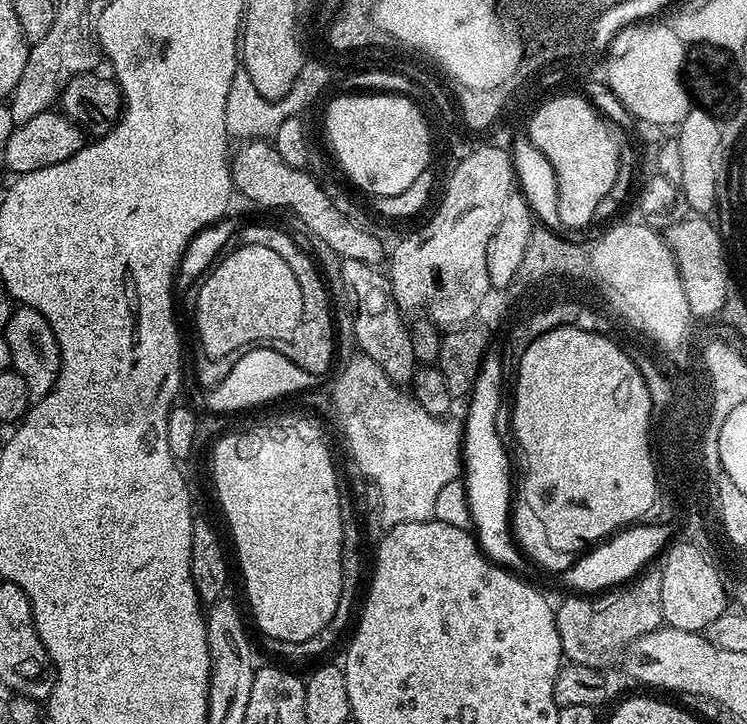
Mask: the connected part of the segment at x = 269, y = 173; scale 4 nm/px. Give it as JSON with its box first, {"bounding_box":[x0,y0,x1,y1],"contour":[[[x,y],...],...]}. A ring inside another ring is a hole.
{"bounding_box":[230,138,386,266],"contour":[[[261,138],[259,140],[250,140],[239,145],[240,148],[235,149],[234,155],[230,160],[230,167],[232,169],[232,183],[235,191],[240,192],[248,200],[253,200],[256,204],[261,204],[264,208],[289,208],[306,227],[313,233],[311,234],[315,239],[326,242],[328,246],[344,260],[357,260],[363,264],[371,264],[373,266],[379,265],[380,259],[385,259],[386,248],[384,252],[384,244],[372,232],[367,232],[364,228],[359,228],[334,201],[328,197],[328,192],[315,180],[314,177],[308,173],[304,168],[295,168],[290,166],[287,162],[278,155],[276,149],[267,139]]]}

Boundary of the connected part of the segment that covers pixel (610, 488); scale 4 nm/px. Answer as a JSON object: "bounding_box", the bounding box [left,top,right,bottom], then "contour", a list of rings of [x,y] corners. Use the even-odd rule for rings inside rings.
{"bounding_box":[511,326,658,547],"contour":[[[574,326],[550,329],[548,333],[535,338],[522,354],[520,368],[516,372],[516,400],[511,401],[512,435],[515,443],[520,443],[524,451],[524,460],[528,465],[524,468],[524,501],[526,508],[536,508],[536,513],[548,525],[548,533],[552,535],[550,545],[555,547],[577,547],[578,542],[595,545],[605,538],[611,537],[617,530],[637,523],[652,508],[652,503],[658,495],[657,467],[654,459],[654,448],[650,443],[650,429],[652,425],[651,394],[653,389],[642,371],[641,365],[627,352],[624,353],[603,331],[582,330]]]}

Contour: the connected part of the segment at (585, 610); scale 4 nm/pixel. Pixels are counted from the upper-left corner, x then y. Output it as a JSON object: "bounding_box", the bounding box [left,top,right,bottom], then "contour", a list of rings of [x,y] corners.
{"bounding_box":[554,567,664,670],"contour":[[[649,567],[631,580],[599,594],[572,594],[569,600],[562,601],[560,605],[557,603],[554,611],[565,657],[573,664],[604,670],[630,642],[664,624],[662,574],[659,567]]]}

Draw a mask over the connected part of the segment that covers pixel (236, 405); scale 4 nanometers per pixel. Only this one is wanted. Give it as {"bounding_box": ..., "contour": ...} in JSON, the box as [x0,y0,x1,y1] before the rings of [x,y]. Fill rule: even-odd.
{"bounding_box":[203,346,316,412],"contour":[[[258,346],[240,357],[228,376],[218,386],[207,389],[203,393],[204,402],[207,408],[214,412],[232,412],[250,408],[276,398],[280,400],[294,396],[300,386],[312,384],[312,382],[316,382],[316,378],[312,378],[304,372],[300,374],[296,370],[294,361]]]}

